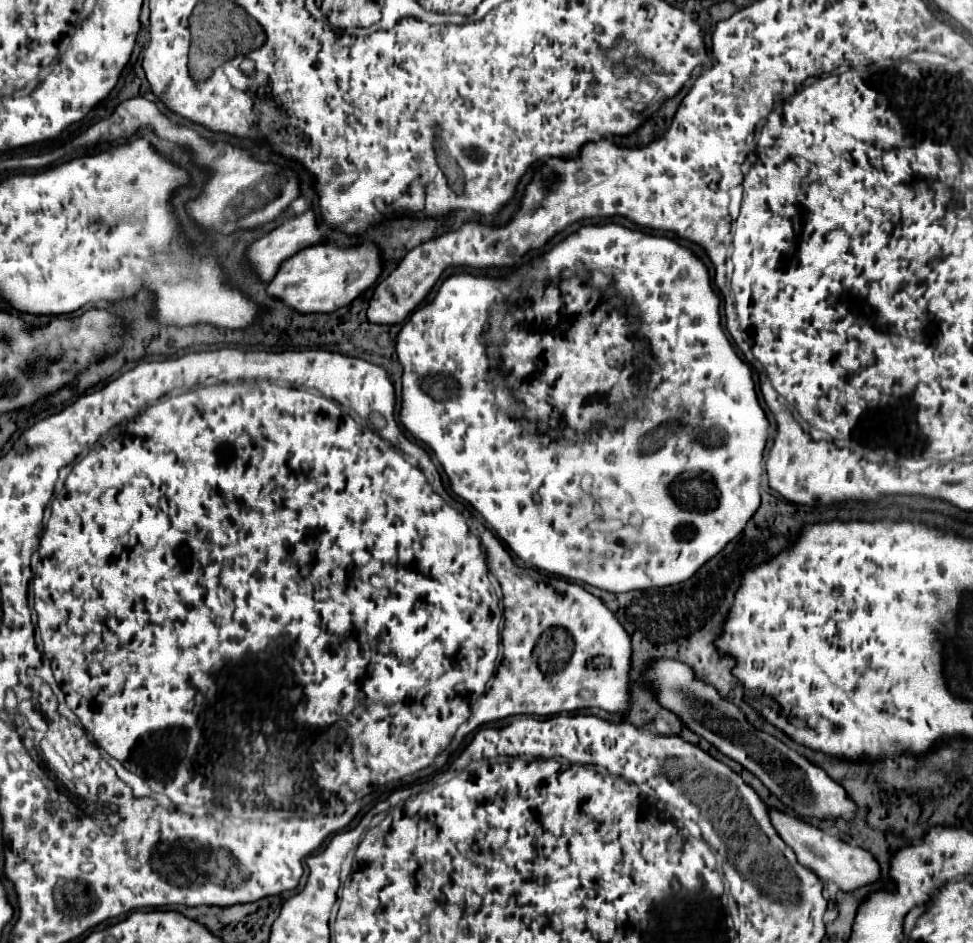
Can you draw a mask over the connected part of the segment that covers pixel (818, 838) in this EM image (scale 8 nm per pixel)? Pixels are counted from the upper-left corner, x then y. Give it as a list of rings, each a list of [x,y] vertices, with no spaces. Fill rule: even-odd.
[[[770,811],[770,817],[772,817],[772,825],[776,827],[776,831],[784,839],[784,843],[796,853],[800,865],[814,871],[822,883],[834,883],[834,885],[838,885],[840,891],[852,893],[860,887],[874,885],[880,881],[880,877],[882,877],[880,865],[866,849],[852,847],[846,841],[842,841],[834,835],[828,835],[816,827],[810,827],[808,823],[796,819],[796,817],[782,815],[778,811]]]

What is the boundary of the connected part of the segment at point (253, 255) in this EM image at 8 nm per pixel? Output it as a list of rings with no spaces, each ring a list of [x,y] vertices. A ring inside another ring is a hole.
[[[308,209],[292,219],[286,219],[280,227],[276,227],[274,231],[270,231],[268,235],[264,235],[262,239],[258,239],[256,243],[252,243],[248,247],[248,261],[256,267],[256,273],[260,275],[262,281],[272,281],[274,275],[278,273],[280,265],[290,259],[292,255],[296,255],[300,249],[308,249],[314,245],[320,245],[326,241],[326,233],[316,225],[314,221],[314,211]]]

